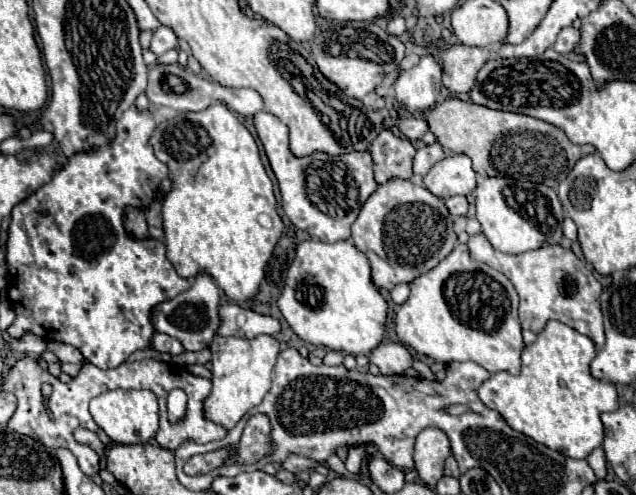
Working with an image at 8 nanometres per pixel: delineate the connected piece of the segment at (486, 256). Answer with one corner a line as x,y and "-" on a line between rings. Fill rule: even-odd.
483,233
473,235
467,245
471,249
473,259
479,259
489,267
495,267
513,281
521,299
519,319
523,329
539,333
549,319
555,319
587,335
597,345
597,349
603,347
605,343
603,313
601,313
603,285
595,279
593,271
587,269
585,263
575,257
573,251
567,251
563,247
541,247
519,255
503,255
491,247
491,243
485,239

